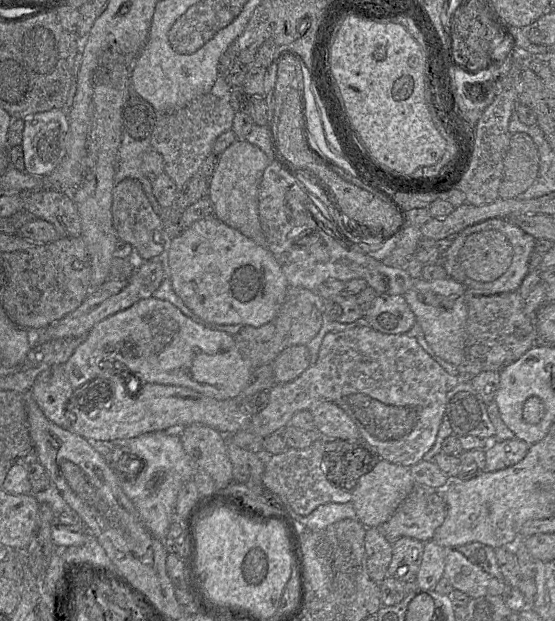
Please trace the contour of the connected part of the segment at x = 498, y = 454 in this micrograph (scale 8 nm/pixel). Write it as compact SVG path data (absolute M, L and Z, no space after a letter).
M519 439L490 442L485 450L485 472L496 472L519 463L530 445Z

